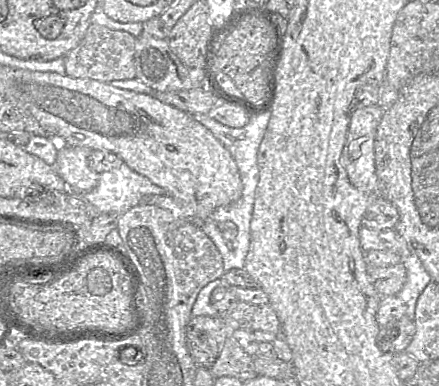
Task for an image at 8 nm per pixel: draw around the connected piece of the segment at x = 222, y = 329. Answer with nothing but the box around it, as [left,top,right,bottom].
[185,316,231,368]

